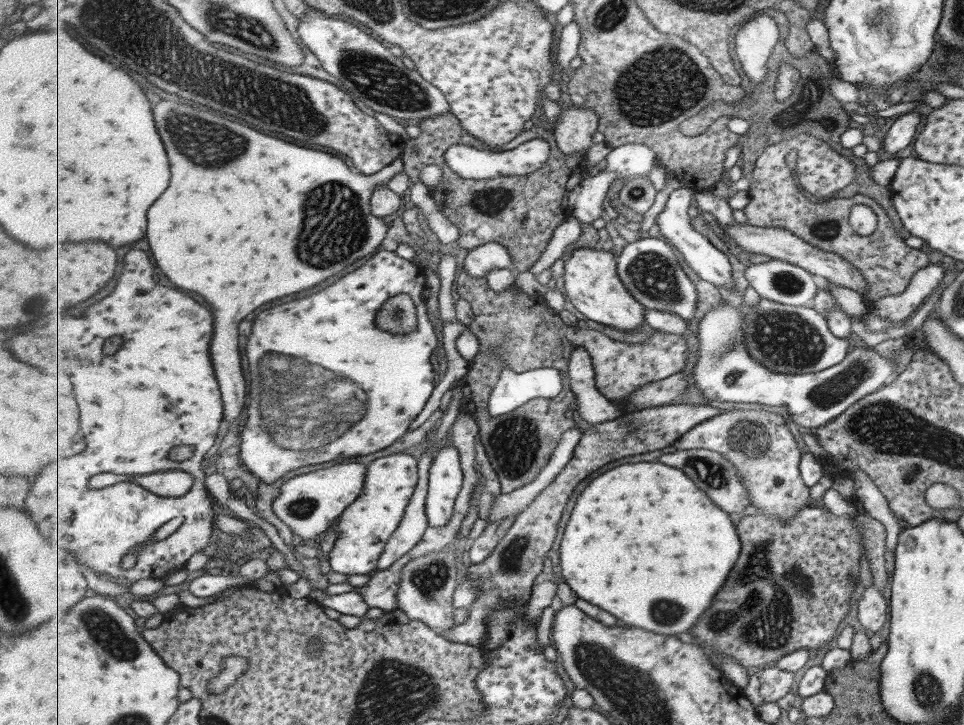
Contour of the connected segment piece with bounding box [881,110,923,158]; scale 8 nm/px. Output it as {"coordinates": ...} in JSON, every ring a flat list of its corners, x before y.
{"coordinates":[[910,112,899,115,891,124,882,141,881,155,895,158,895,154,903,148,908,148,915,140,915,136,923,123,919,113]]}

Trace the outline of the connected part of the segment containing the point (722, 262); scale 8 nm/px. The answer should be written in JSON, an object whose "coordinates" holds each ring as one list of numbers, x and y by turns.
{"coordinates":[[684,186,679,190,673,190,673,194,669,194,669,200,665,204,665,210,657,216,655,223,658,226,659,233,671,246,681,253,685,263,707,283,712,283,720,290,723,288,735,288,733,284,733,268,731,262,727,258,727,254,723,254,719,248,715,248,709,238,705,238,703,234,693,230,691,226,691,215,689,209,691,205,696,204,694,200,695,189]]}

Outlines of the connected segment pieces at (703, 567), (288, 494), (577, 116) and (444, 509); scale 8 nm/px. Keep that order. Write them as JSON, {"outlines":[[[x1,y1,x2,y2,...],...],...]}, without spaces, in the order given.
{"outlines":[[[639,462,639,464,623,464,619,468,613,468,605,474,601,474,599,478,595,478,583,490,583,494,581,494,581,498,579,498,579,502,571,514,571,522,567,524,565,538,563,538,563,544,561,544,559,551,560,566,563,568,561,576,567,578,567,584,571,584,570,588,579,594,578,597,615,614,627,626,647,629,662,635,673,635,691,632,695,623,701,620,701,614,706,613,706,610,710,608,715,594,718,594,719,588,725,584,727,576,731,574,733,566,739,560,739,554,742,554,742,539,737,536,737,530,735,530,731,516,727,512,723,512,707,496,707,492,697,488,697,484,683,470,671,468,671,466,661,464,661,462]],[[351,462,297,475,280,486,273,515,303,540,318,541,325,532,336,527,340,517,362,495,368,474,369,467]],[[573,105,572,108,563,109,561,112,558,123,553,129,555,141,565,154,578,154,578,152,587,154,588,148,593,146,593,134,598,131,599,125,600,116,593,108,579,108]],[[454,445,443,447,430,468,426,511,431,527,445,527,451,522,464,484,465,476,459,449]]]}

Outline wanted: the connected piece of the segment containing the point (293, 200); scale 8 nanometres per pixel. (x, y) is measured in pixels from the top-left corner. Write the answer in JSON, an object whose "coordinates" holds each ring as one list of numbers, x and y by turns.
{"coordinates":[[169,100,155,106,155,120,171,156,173,180,167,196,163,196,163,200,159,200,149,212,147,238,151,252,167,278,181,288,199,292,209,304,213,304,215,312,219,312,219,328,215,328,215,348,211,348,211,352,215,352,215,372,219,372,227,404,225,416,229,422,235,422,245,410,247,400,247,380,239,346,241,336,237,332,239,322,267,302,311,290,341,274,353,262,369,257,369,254,374,256,387,238,389,226,374,215,370,200,379,185,387,185,404,170,404,162,399,158,381,172,367,175,349,168,341,158,327,152,303,148,257,132,251,124,243,124,243,120,225,120,203,110,199,110,197,116,197,108]]}

